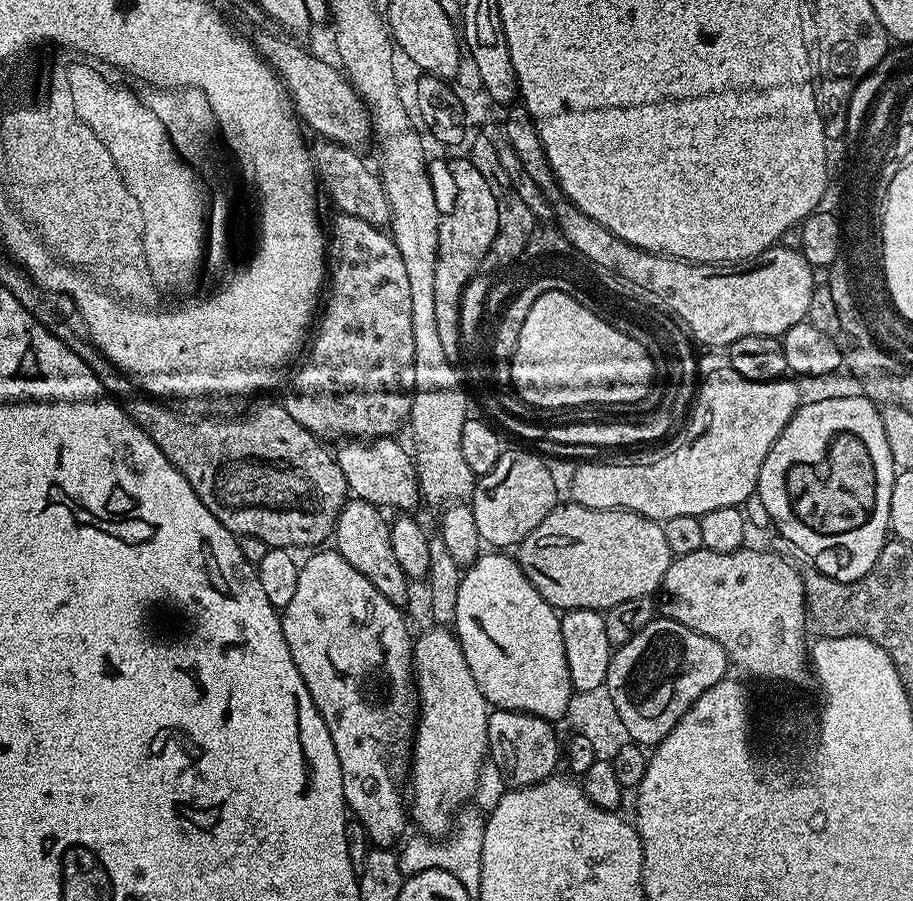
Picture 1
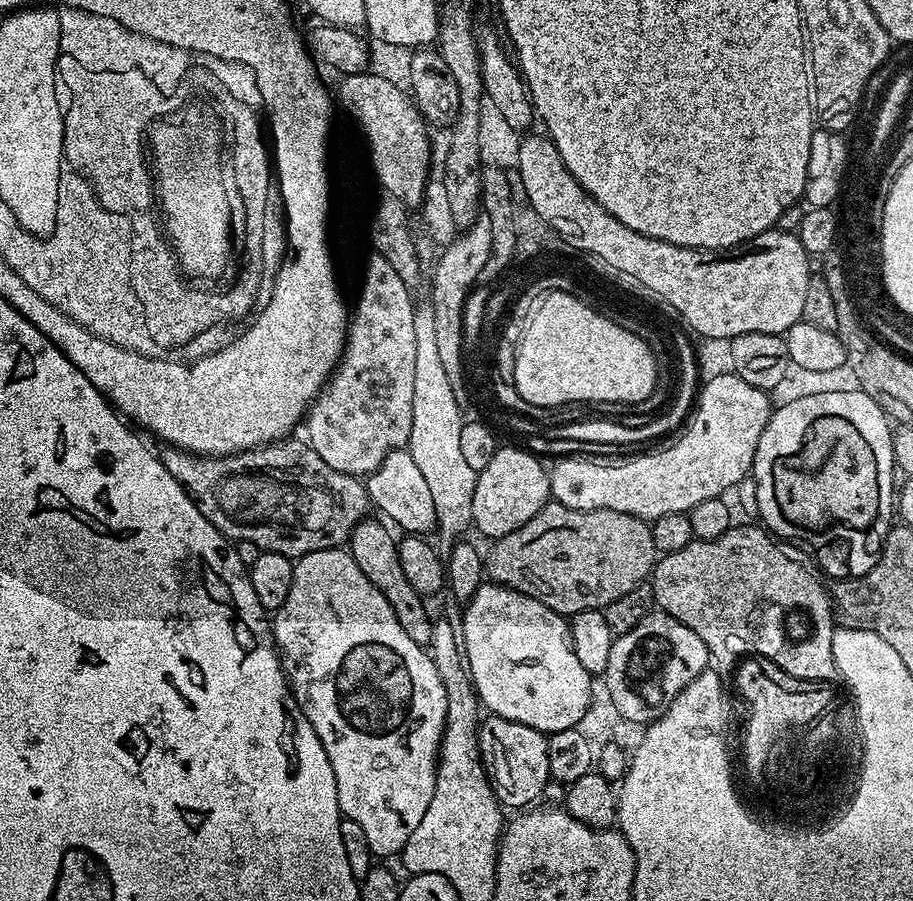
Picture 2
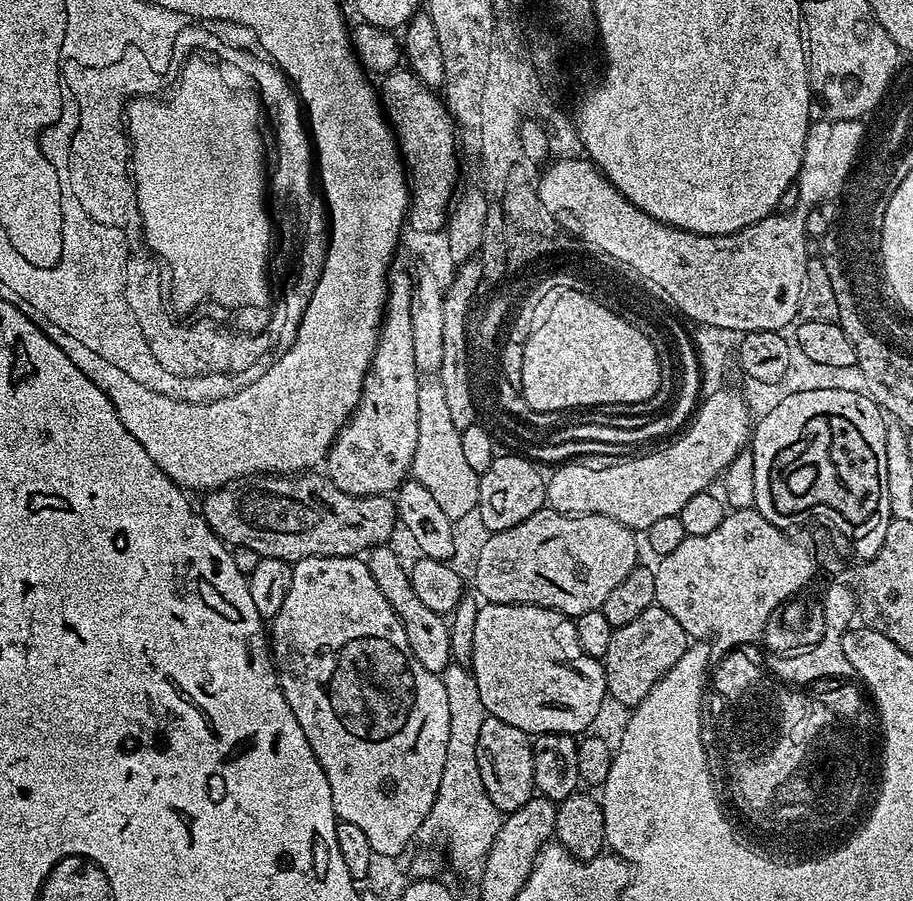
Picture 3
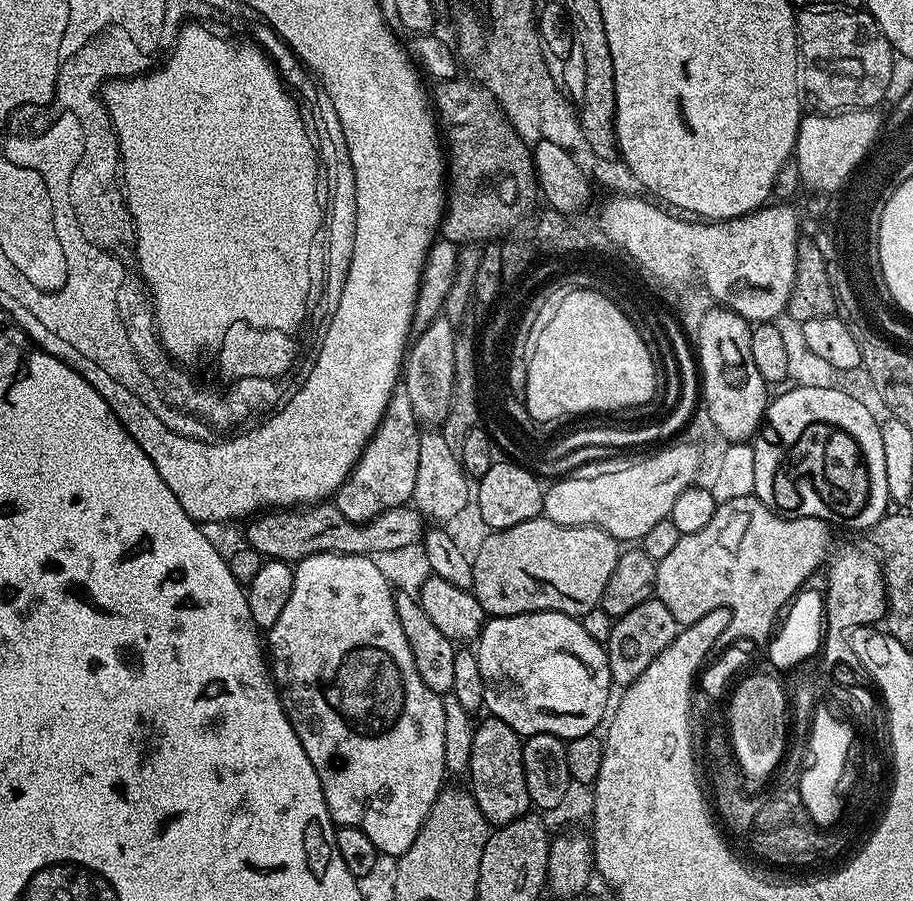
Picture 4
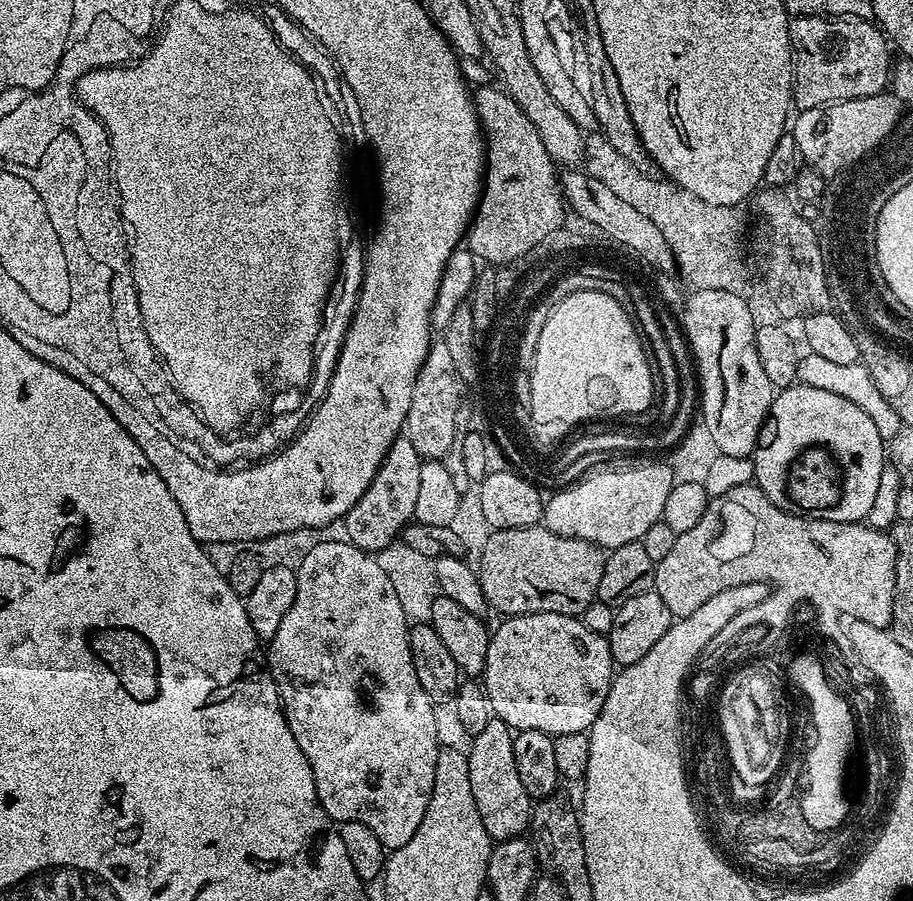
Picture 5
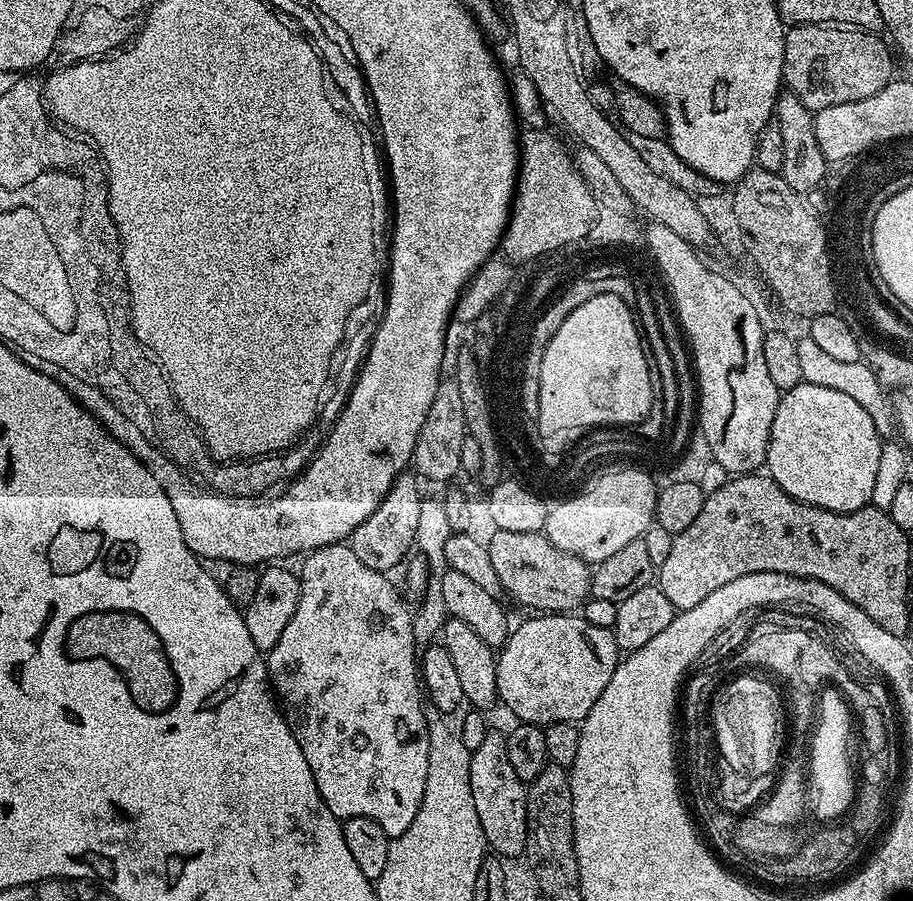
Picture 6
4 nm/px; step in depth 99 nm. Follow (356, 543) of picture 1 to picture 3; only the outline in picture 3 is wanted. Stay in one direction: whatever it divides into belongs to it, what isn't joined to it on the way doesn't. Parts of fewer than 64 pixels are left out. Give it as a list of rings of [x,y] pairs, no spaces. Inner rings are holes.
[[[388,546],[371,549],[367,553],[366,563],[374,582],[378,582],[378,590],[382,590],[382,598],[390,602],[390,610],[394,610],[398,622],[402,622],[402,630],[406,630],[406,642],[410,642],[410,650],[414,650],[414,658],[418,658],[418,662],[422,662],[426,670],[437,674],[445,672],[448,665],[453,663],[449,621],[441,613],[430,610],[430,606],[426,606],[418,599],[409,569],[398,562],[394,550]]]

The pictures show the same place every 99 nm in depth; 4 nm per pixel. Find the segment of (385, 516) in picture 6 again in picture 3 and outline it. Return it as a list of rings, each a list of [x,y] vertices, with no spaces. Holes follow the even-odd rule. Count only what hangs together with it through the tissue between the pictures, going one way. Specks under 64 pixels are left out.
[[[404,272],[394,276],[390,280],[387,311],[384,313],[383,327],[380,329],[380,341],[364,379],[360,401],[348,417],[348,421],[340,427],[340,433],[337,434],[326,459],[328,464],[332,463],[330,475],[334,486],[351,496],[386,496],[395,493],[400,485],[409,479],[418,447],[418,392],[422,376],[417,371],[414,356],[411,318],[414,280]]]

